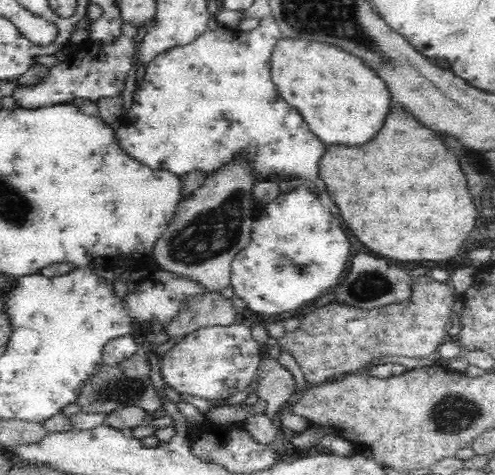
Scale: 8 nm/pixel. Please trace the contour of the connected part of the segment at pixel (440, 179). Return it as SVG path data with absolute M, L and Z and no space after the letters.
M392 104L388 116L386 116L386 124L382 128L382 132L378 131L376 138L370 140L370 144L366 142L364 146L340 146L339 144L334 144L326 146L326 152L322 155L320 159L320 176L324 180L327 192L330 192L332 200L336 202L336 206L340 208L340 216L342 220L346 220L344 224L356 232L356 236L362 240L362 244L366 244L368 250L380 254L380 256L386 256L390 260L402 260L402 262L420 262L424 260L430 261L448 261L454 258L460 250L460 246L470 238L470 234L474 232L474 224L476 224L476 216L479 214L479 207L476 200L472 198L469 188L467 187L466 175L462 173L460 169L460 158L457 156L457 152L453 152L447 148L443 143L443 138L439 136L439 133L424 126L412 113L403 110L401 106L397 104Z

